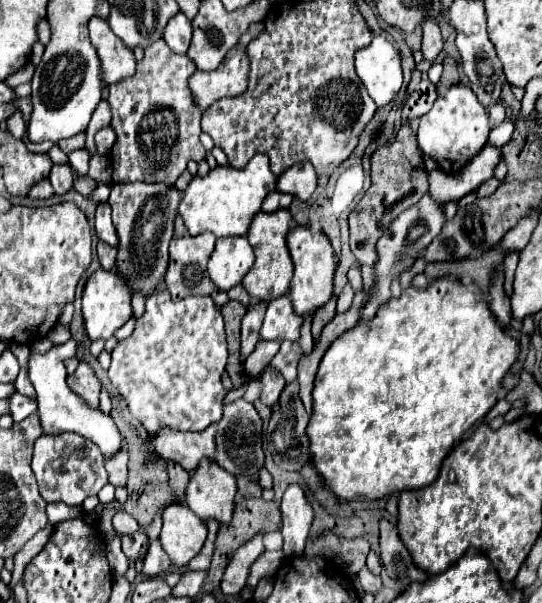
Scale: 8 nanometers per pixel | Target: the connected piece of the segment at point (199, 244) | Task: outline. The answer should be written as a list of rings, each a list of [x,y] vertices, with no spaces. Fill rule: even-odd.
[[[202,233],[202,235],[184,235],[184,237],[174,237],[170,243],[170,265],[168,265],[168,273],[166,273],[166,289],[170,291],[172,301],[176,299],[184,299],[190,295],[200,295],[200,297],[212,297],[212,293],[216,291],[216,285],[212,283],[208,271],[206,271],[206,263],[212,257],[214,251],[214,235],[210,233]]]

